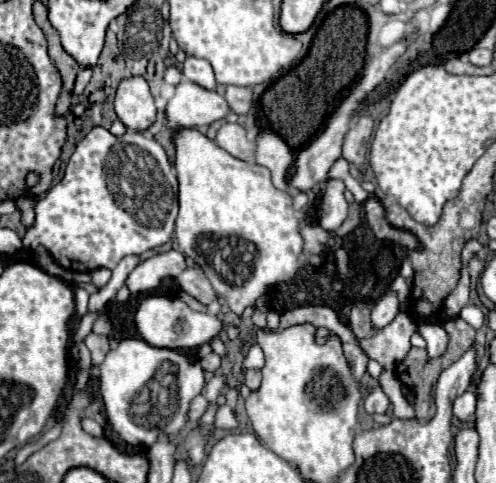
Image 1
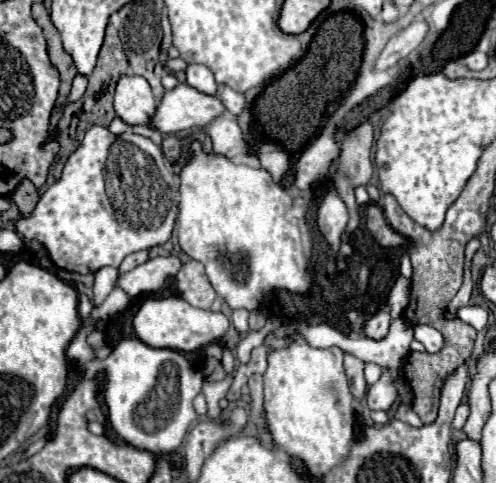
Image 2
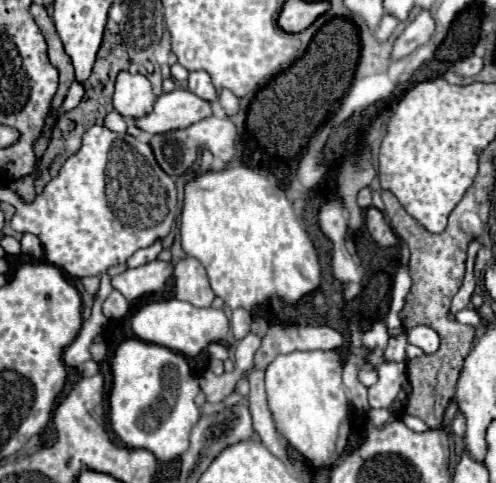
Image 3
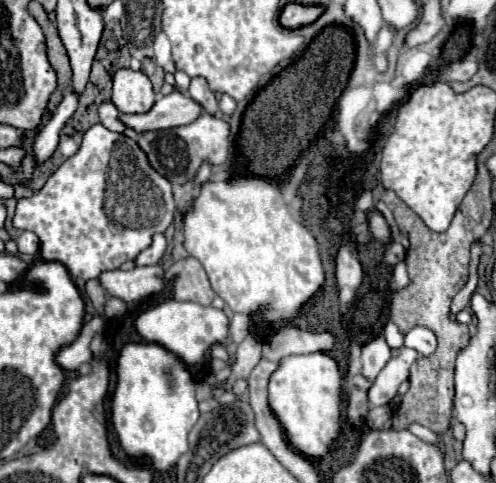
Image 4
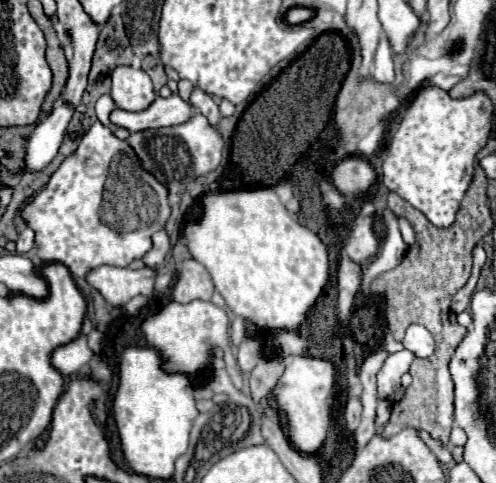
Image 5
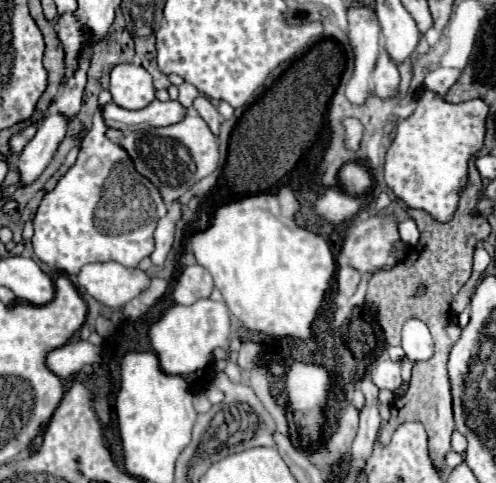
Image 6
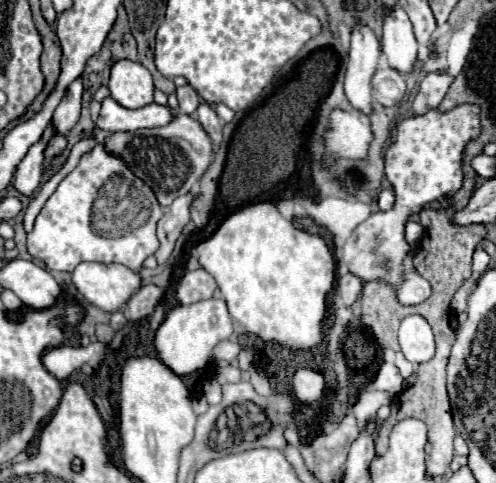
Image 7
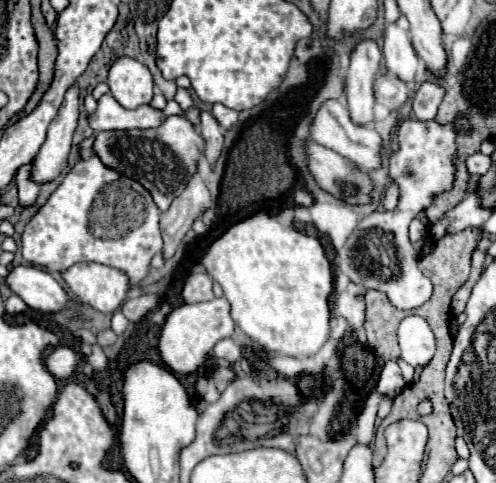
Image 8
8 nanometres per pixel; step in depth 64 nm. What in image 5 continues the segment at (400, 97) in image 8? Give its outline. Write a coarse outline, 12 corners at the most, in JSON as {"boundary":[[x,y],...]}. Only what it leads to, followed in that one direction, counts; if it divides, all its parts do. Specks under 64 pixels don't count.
{"boundary":[[382,38],[372,62],[378,82],[394,80],[392,48]]}

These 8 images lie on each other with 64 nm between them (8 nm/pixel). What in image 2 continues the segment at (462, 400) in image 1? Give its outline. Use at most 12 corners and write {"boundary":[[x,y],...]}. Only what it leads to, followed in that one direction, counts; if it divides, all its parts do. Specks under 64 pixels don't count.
{"boundary":[[460,402],[456,408],[456,416],[452,426],[462,430],[466,424],[468,412],[468,402]]}

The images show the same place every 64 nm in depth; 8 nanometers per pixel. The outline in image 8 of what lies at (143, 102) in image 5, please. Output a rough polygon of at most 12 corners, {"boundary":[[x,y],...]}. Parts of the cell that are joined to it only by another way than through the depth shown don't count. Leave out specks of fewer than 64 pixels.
{"boundary":[[134,58],[108,72],[112,96],[124,108],[152,100],[152,74]]}

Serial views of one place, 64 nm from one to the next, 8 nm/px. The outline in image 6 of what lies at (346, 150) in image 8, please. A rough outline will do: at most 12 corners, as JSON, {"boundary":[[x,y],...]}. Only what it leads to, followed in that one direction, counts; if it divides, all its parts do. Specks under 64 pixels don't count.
{"boundary":[[354,118],[344,120],[346,148],[360,144],[362,124]]}

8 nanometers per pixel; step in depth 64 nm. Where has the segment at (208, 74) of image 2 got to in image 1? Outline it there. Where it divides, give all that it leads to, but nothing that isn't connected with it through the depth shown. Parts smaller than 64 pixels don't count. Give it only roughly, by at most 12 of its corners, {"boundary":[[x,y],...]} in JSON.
{"boundary":[[186,56],[182,72],[190,82],[208,90],[216,78],[208,60]]}

